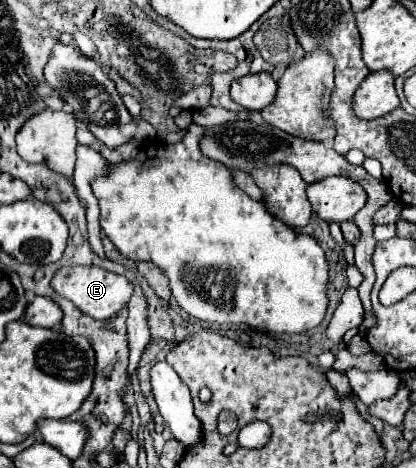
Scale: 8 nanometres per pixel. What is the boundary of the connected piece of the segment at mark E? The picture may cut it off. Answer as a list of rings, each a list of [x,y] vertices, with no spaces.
[[[65,266],[65,268],[59,268],[51,280],[51,286],[61,296],[69,298],[81,312],[85,312],[97,320],[105,320],[105,318],[115,316],[121,308],[125,308],[125,304],[129,302],[129,298],[133,294],[133,284],[125,276],[113,274],[113,272],[99,268],[99,266]]]

